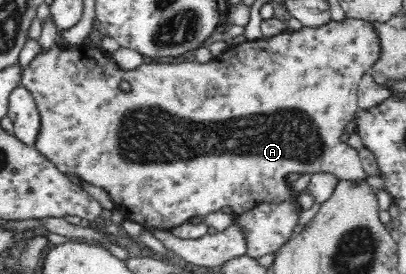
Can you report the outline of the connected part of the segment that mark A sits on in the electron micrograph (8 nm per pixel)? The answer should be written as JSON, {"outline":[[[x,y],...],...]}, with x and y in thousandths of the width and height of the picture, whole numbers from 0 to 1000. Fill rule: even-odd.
{"outline":[[[855,66],[845,77],[810,77],[776,99],[744,95],[736,113],[697,113],[663,139],[603,146],[589,164],[559,175],[539,208],[527,208],[515,223],[515,237],[480,230],[480,219],[446,237],[411,237],[411,230],[392,237],[384,223],[362,219],[335,252],[308,255],[293,245],[264,190],[244,175],[207,164],[150,175],[135,164],[126,179],[101,182],[96,201],[67,237],[67,252],[52,274],[49,310],[79,339],[101,416],[101,478],[86,536],[163,642],[185,639],[197,657],[259,690],[278,734],[281,763],[298,774],[313,803],[335,814],[340,828],[421,843],[461,814],[470,796],[510,788],[542,770],[549,755],[567,755],[579,788],[579,810],[611,861],[606,931],[638,942],[658,923],[677,923],[727,858],[724,828],[744,770],[732,748],[727,701],[714,672],[704,668],[704,642],[712,631],[803,631],[825,642],[830,657],[901,657],[884,547],[840,515],[840,500],[850,493],[850,464],[860,456],[860,442],[874,434],[884,401],[884,303],[894,274],[916,255],[936,208],[938,153],[919,84]]]}

